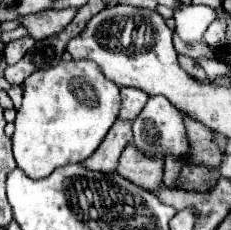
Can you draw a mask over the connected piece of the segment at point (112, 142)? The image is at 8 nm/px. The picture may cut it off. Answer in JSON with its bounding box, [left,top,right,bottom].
[82,120,132,174]

